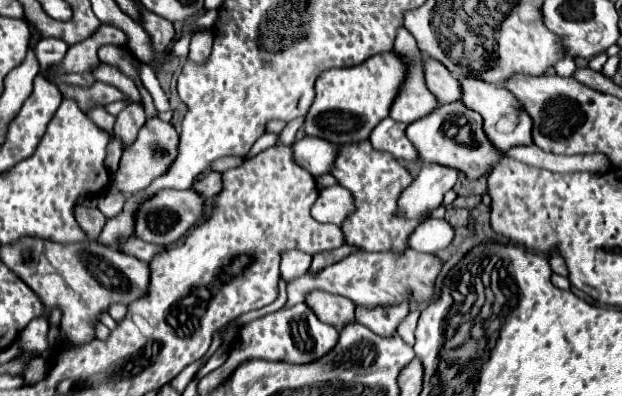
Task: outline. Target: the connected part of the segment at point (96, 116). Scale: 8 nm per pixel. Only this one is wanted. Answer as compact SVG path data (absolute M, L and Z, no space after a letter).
M95 104L95 106L89 108L85 114L87 114L87 116L89 116L97 126L101 126L101 128L105 128L105 130L113 130L115 116L107 112L105 104Z

